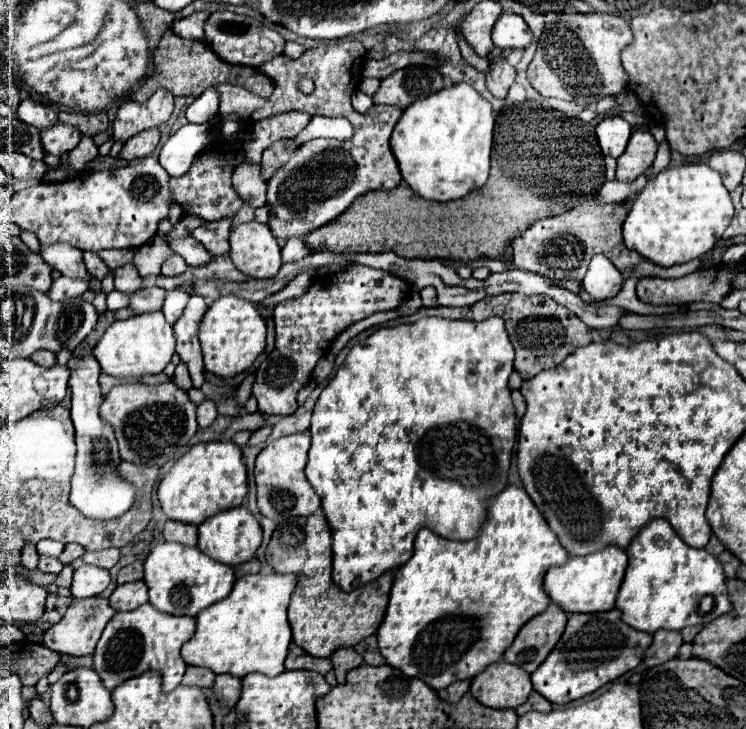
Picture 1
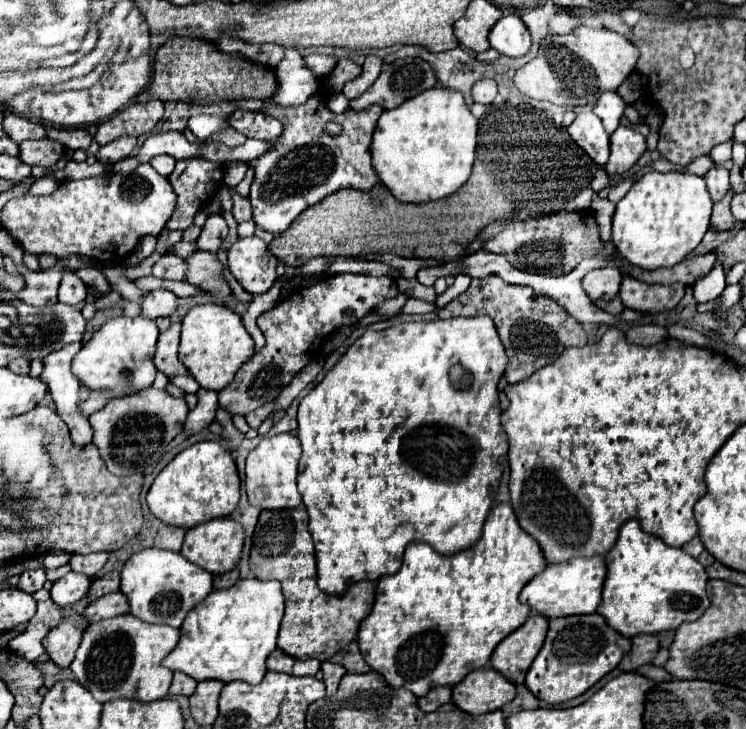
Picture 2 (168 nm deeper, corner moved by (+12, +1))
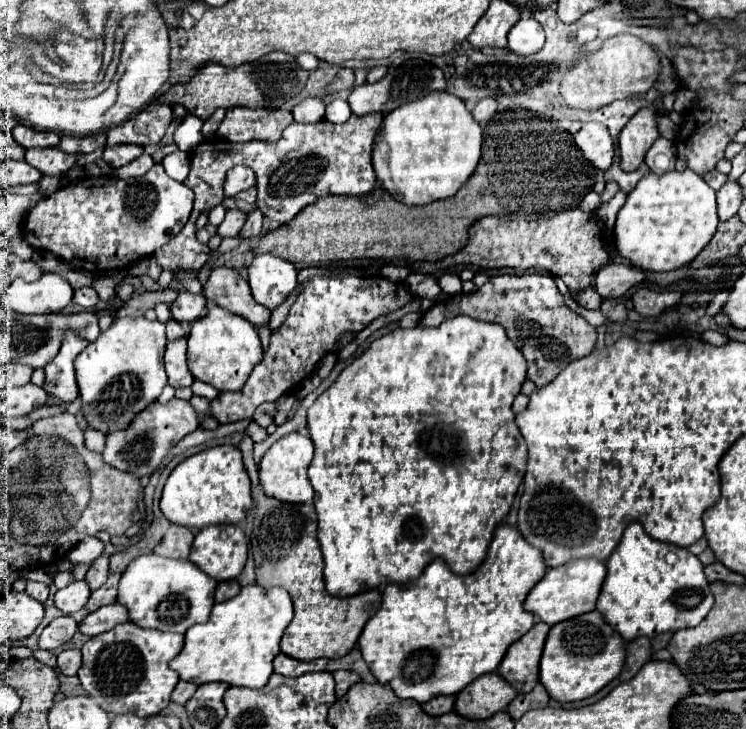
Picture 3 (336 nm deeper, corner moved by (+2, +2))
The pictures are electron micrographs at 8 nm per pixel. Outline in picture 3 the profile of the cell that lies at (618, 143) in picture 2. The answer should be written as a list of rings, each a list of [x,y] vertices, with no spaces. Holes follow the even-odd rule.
[[[648,107],[640,109],[620,131],[620,167],[624,171],[636,171],[658,137],[656,111]]]

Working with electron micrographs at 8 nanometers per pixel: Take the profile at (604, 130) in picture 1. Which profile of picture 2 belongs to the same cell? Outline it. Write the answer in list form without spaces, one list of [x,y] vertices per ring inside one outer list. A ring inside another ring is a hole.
[[[594,112],[578,114],[576,120],[568,126],[568,134],[596,164],[606,164],[610,156],[610,136]]]

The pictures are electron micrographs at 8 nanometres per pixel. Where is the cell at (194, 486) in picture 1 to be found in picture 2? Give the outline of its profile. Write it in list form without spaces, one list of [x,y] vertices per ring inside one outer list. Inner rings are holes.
[[[198,442],[176,454],[176,458],[154,478],[146,502],[150,512],[164,524],[192,528],[212,518],[228,516],[240,500],[240,478],[236,464],[220,442]]]

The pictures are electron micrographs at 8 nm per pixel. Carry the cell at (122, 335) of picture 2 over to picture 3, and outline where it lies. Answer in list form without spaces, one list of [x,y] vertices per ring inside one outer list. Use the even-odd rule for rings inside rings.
[[[116,317],[114,323],[76,357],[74,371],[86,425],[106,435],[126,429],[142,409],[160,397],[166,385],[166,343],[164,323],[148,321],[146,317]]]

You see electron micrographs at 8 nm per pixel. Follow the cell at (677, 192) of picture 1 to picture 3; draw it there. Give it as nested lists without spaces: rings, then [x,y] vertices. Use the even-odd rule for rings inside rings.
[[[672,171],[664,175],[646,175],[638,181],[634,191],[628,193],[624,207],[618,211],[614,239],[620,257],[628,259],[634,267],[644,271],[672,271],[688,265],[712,239],[716,231],[718,215],[716,215],[716,191],[694,171]]]

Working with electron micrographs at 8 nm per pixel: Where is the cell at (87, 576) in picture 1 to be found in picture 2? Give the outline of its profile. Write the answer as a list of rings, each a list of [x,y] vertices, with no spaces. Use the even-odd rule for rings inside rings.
[[[68,572],[64,578],[56,580],[50,594],[52,600],[58,606],[66,606],[66,604],[74,604],[78,602],[90,588],[90,578],[78,572]]]

